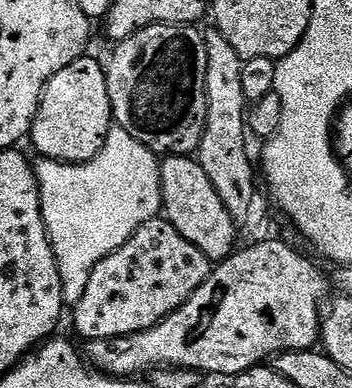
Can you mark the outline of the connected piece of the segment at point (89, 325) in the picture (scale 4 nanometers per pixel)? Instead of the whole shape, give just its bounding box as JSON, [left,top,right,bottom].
[74,217,210,340]

